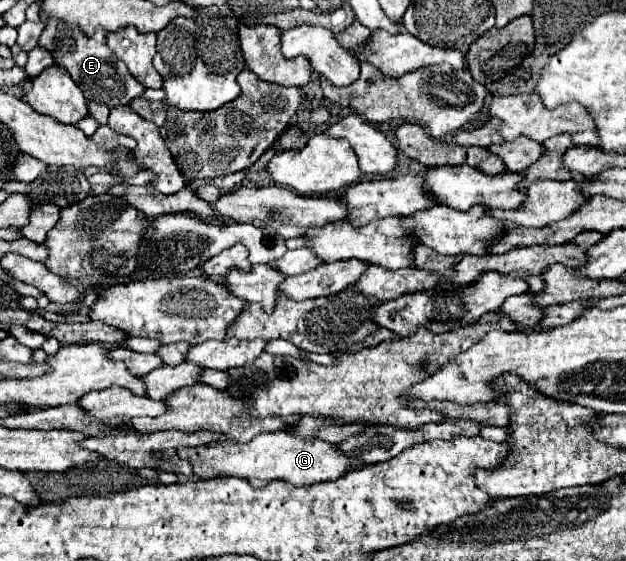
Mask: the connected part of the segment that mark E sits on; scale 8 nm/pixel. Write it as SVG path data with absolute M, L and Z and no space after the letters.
M25 21L21 27L17 27L17 31L19 31L17 45L23 47L23 51L31 51L33 47L37 47L37 41L41 47L49 47L49 51L53 51L55 63L69 71L69 75L81 87L87 101L103 103L109 109L115 109L119 105L127 105L131 99L139 97L145 91L145 87L129 73L127 65L123 61L119 61L115 57L115 53L107 47L103 29L95 29L93 37L85 37L79 27L73 27L69 23L47 23L47 27L45 29L43 27L45 27L43 21L37 21L37 23Z

